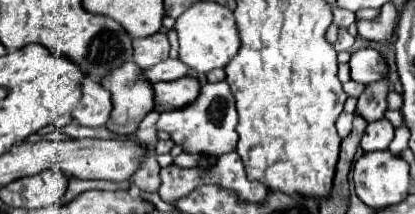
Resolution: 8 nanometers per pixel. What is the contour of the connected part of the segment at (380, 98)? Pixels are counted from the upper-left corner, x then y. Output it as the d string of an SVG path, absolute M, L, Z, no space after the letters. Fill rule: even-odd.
M388 78L366 86L366 90L358 98L358 106L354 114L364 118L366 122L376 122L384 118L384 110L388 108L386 94L388 94Z

